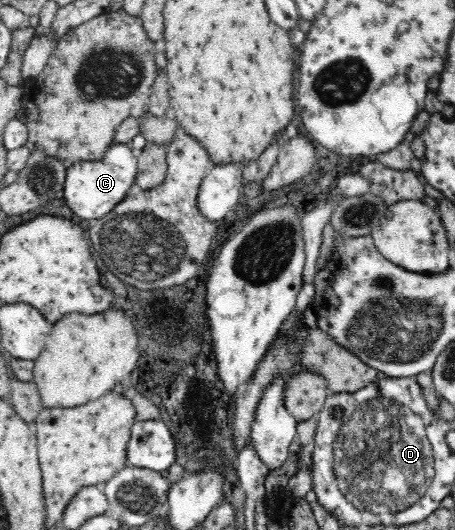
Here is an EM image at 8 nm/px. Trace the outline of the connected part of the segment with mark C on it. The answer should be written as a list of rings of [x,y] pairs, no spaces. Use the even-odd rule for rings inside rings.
[[[113,143],[97,161],[77,160],[68,164],[64,181],[66,206],[81,219],[96,220],[111,212],[135,188],[138,161],[131,145]]]

